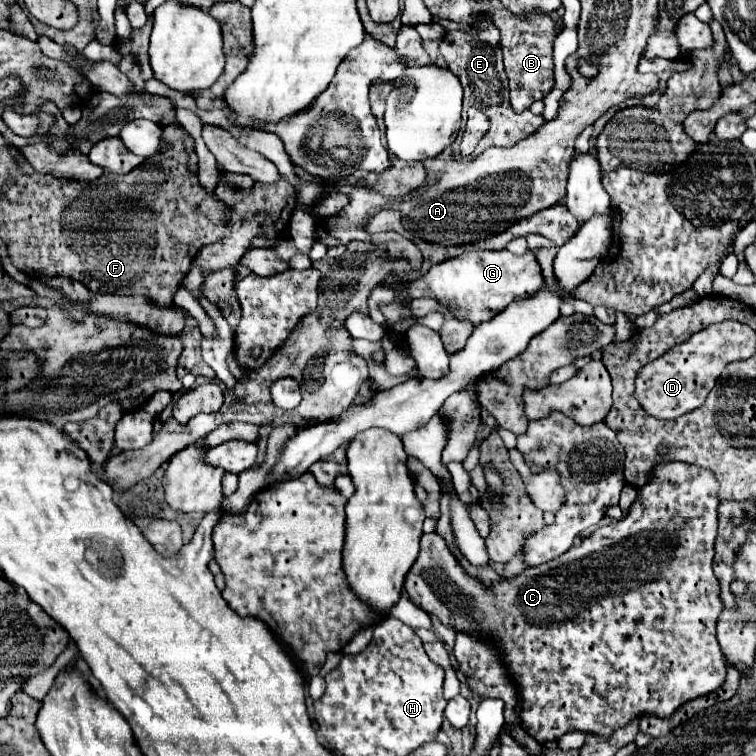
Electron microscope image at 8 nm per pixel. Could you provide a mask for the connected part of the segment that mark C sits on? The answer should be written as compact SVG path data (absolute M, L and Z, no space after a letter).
M658 463L650 471L646 485L638 489L638 499L632 503L630 513L626 517L596 529L590 537L584 537L580 545L574 545L570 551L566 551L566 555L552 559L550 563L528 567L514 579L504 579L500 583L494 583L492 587L484 587L478 579L470 577L460 567L456 557L448 551L444 537L440 537L438 533L426 533L420 539L420 555L406 575L404 589L414 605L418 605L428 613L434 613L442 623L452 625L454 629L460 631L492 637L498 645L502 645L506 667L510 671L512 681L520 687L520 695L524 701L522 727L538 743L554 741L560 735L574 729L608 739L614 729L624 727L636 715L652 713L658 717L670 717L684 701L716 691L724 683L726 661L722 659L722 649L718 647L718 639L716 639L716 623L718 623L718 611L722 611L722 601L720 601L720 585L712 571L716 533L718 533L718 479L714 479L714 473L688 463Z

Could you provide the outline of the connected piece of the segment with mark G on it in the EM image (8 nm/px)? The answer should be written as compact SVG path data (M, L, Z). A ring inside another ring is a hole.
M506 249L500 251L466 251L460 257L446 259L434 267L426 275L416 281L400 283L392 275L386 277L386 287L396 293L392 303L380 303L380 311L386 317L386 339L404 351L404 335L392 323L406 323L404 307L410 307L414 299L432 297L440 303L446 303L450 311L454 311L454 319L466 319L474 327L478 323L490 321L498 311L504 311L514 299L526 299L526 295L534 295L538 287L544 287L544 275L540 271L540 263L534 251L526 251L524 255L514 255Z

